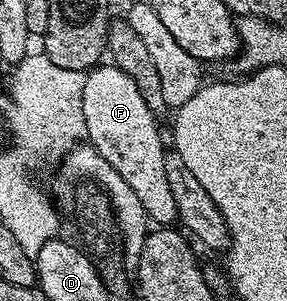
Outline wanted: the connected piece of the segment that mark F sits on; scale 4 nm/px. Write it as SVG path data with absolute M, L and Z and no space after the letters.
M111 63L92 68L85 76L83 117L90 146L135 190L146 216L158 226L172 226L177 219L175 199L168 188L167 149L161 139L155 114L143 101L132 79Z

